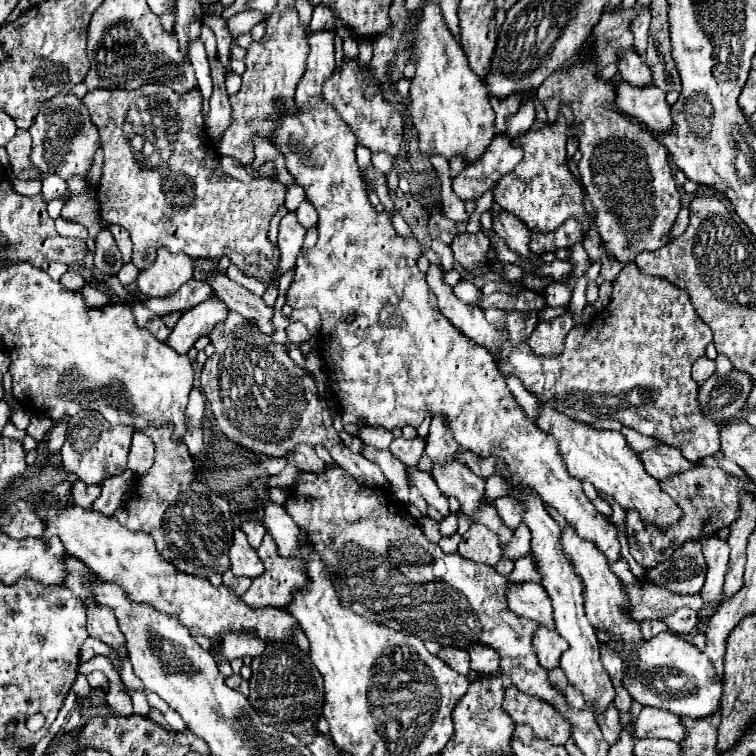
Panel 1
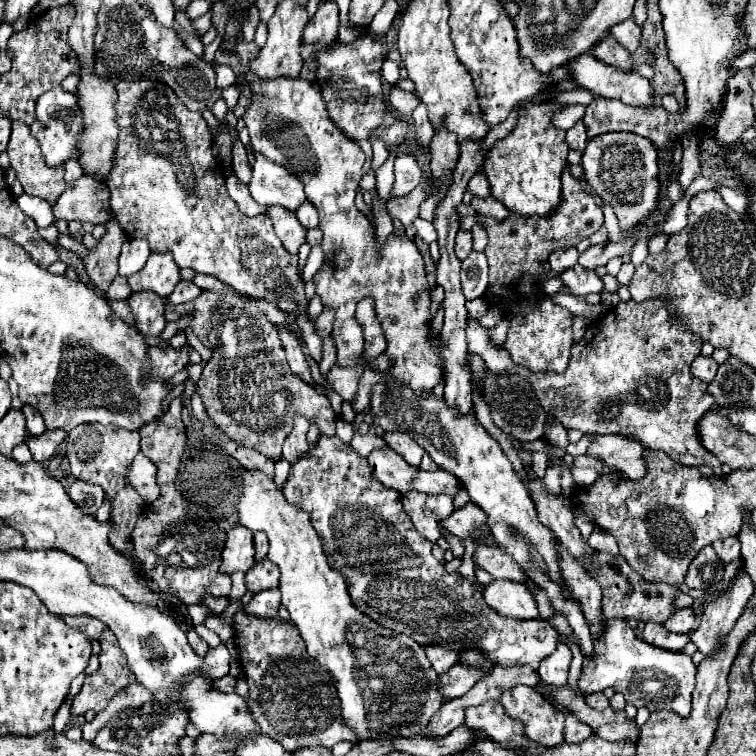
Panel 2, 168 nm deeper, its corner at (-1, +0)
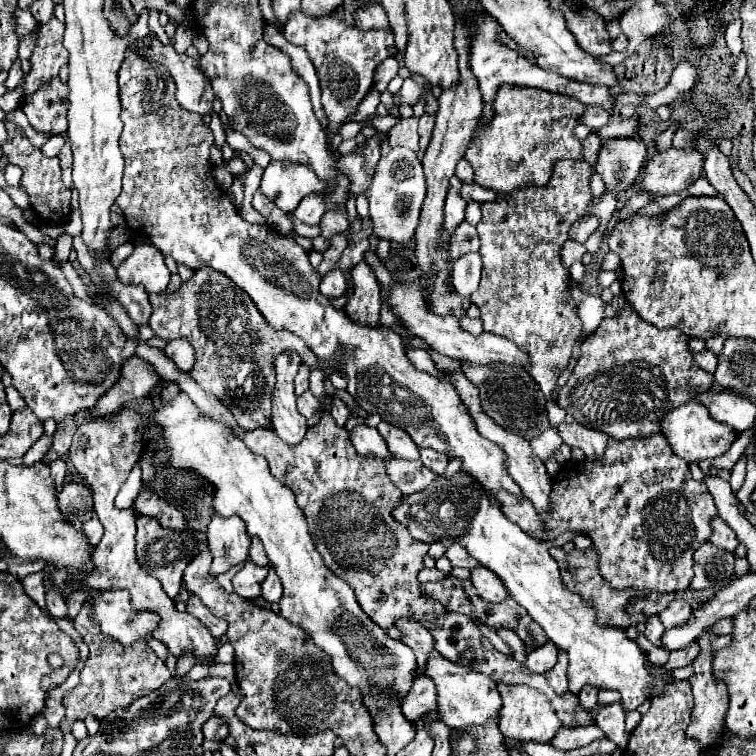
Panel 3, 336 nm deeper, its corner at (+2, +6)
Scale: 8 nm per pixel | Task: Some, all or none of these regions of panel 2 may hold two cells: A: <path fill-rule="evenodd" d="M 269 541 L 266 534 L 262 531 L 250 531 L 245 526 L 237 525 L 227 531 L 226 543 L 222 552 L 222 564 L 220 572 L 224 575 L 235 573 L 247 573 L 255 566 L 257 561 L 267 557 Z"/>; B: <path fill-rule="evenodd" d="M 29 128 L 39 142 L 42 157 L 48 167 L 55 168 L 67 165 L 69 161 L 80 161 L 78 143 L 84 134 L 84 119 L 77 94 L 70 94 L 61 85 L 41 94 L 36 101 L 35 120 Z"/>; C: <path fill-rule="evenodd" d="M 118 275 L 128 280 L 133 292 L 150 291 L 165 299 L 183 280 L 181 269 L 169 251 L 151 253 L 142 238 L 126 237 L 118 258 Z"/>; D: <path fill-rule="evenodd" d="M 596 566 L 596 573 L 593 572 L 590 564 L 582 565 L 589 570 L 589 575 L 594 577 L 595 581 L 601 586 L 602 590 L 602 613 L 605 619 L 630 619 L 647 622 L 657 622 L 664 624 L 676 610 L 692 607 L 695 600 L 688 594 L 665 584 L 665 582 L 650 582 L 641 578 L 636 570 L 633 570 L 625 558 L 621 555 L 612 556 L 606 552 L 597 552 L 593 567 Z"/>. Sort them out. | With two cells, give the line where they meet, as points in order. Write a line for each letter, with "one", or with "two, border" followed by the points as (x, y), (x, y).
A: two, border (253, 531), (254, 557), (257, 560)
B: one
C: two, border (151, 253), (141, 268), (127, 279)
D: one

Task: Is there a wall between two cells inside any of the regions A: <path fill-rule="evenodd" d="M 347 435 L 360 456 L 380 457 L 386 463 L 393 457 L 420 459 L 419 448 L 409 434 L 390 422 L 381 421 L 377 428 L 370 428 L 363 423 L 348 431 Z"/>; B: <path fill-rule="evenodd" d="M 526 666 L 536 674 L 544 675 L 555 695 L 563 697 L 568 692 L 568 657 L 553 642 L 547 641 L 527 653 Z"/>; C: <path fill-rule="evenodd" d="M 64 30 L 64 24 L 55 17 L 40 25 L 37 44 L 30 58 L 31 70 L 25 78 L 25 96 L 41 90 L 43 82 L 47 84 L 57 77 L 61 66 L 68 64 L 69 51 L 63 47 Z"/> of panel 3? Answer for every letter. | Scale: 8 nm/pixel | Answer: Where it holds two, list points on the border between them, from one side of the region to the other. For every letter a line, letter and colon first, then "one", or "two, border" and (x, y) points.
A: two, border (377, 428), (376, 430), (384, 441), (385, 446), (394, 456)
B: two, border (560, 652), (557, 655), (557, 661), (554, 666), (544, 675)
C: one

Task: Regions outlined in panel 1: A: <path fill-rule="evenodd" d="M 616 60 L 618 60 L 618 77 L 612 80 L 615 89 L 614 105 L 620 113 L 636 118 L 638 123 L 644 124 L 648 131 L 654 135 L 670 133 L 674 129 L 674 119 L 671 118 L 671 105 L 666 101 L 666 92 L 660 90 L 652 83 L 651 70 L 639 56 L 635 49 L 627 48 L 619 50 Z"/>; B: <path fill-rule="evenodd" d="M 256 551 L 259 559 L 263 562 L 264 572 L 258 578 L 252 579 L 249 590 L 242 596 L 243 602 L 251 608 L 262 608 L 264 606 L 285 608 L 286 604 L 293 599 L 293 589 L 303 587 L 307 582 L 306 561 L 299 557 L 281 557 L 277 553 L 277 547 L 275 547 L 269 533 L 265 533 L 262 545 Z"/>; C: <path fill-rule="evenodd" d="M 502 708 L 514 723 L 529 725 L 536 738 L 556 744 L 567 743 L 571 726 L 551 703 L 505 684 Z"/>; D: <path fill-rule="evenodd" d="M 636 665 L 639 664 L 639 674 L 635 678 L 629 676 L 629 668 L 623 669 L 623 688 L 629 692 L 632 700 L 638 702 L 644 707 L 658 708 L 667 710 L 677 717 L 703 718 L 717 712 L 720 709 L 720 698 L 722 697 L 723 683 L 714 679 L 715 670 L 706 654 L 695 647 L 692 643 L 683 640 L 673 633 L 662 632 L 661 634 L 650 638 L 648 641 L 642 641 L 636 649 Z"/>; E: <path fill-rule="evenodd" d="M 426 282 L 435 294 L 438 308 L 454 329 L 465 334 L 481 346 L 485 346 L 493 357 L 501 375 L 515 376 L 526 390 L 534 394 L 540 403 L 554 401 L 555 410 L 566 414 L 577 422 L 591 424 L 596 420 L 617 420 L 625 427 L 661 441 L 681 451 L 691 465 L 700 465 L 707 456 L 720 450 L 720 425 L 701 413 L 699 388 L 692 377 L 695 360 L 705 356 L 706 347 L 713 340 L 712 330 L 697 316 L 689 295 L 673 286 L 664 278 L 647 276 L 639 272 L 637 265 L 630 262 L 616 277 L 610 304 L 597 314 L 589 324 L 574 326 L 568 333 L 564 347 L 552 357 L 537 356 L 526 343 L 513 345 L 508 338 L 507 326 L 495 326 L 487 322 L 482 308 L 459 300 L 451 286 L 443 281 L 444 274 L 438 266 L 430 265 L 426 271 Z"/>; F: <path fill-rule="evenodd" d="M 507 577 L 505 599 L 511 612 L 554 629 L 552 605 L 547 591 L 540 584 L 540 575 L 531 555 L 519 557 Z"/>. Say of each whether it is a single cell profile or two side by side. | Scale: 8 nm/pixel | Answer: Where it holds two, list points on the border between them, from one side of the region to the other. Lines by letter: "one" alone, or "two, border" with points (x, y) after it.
A: two, border (617, 77), (637, 86), (651, 83)
B: one
C: one
D: one
E: one
F: two, border (508, 582), (534, 581), (539, 583)

